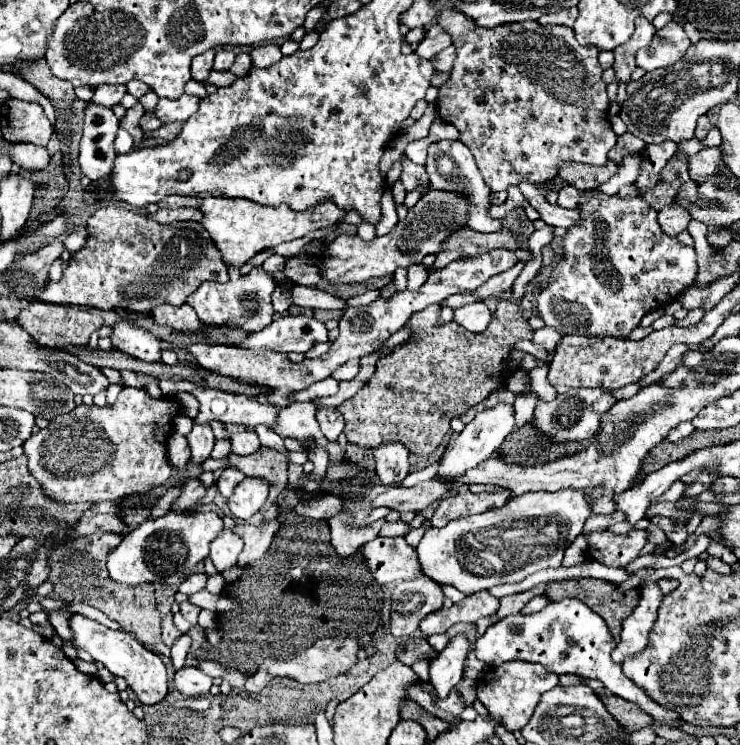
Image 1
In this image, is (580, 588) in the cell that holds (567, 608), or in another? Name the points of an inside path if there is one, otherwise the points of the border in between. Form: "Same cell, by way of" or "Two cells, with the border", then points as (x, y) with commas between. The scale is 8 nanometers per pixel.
Two cells, with the border (546, 601), (556, 602), (565, 598), (583, 601), (606, 622), (612, 639), (617, 644)

